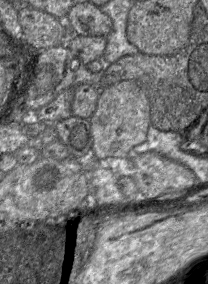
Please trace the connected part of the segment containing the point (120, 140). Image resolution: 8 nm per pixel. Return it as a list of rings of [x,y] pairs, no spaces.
[[[120,81],[100,89],[96,109],[89,118],[92,152],[98,160],[127,157],[130,150],[146,140],[150,122],[148,98],[134,81]]]

